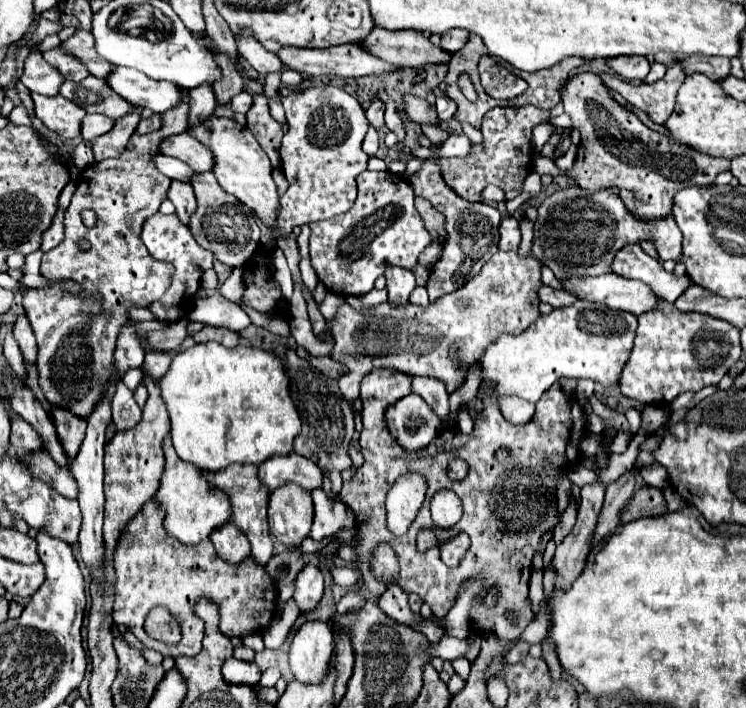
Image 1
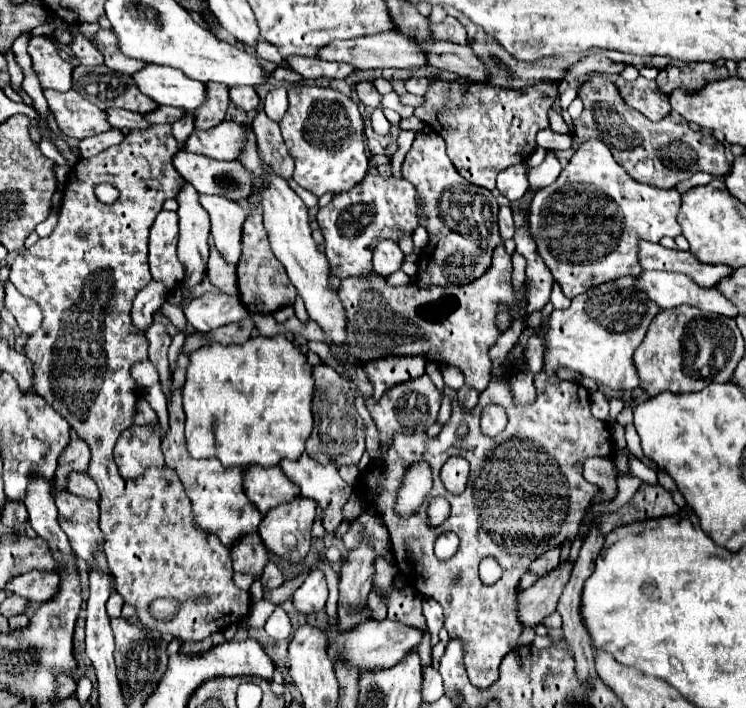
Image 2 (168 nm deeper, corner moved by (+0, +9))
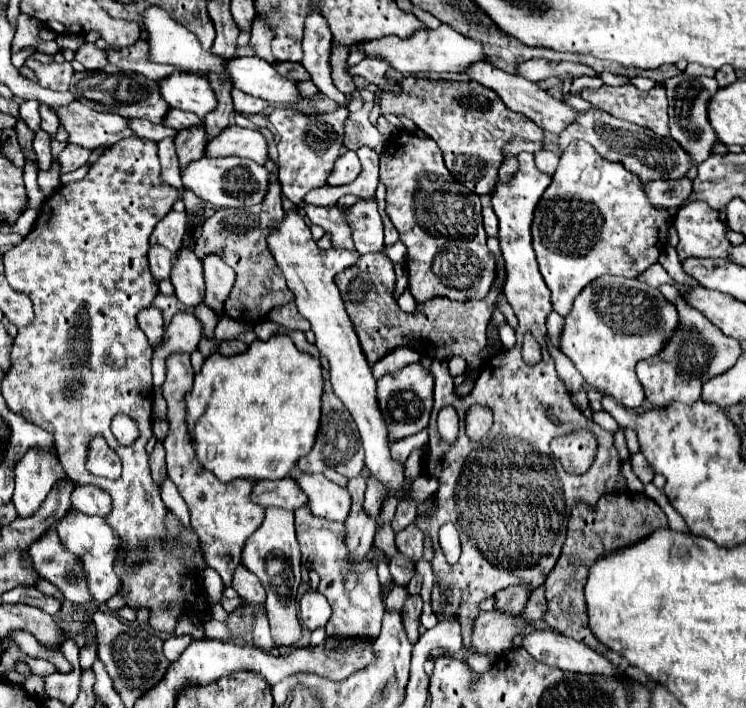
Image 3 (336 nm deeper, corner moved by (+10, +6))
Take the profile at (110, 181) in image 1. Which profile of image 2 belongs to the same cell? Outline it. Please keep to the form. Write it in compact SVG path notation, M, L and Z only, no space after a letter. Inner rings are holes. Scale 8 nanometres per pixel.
M154 124L150 126L148 130L132 130L120 144L100 152L98 156L94 158L88 158L88 160L78 160L72 170L70 170L70 176L68 176L68 182L64 186L64 196L62 196L62 206L60 206L60 212L58 212L58 224L56 228L52 230L50 236L46 238L40 238L32 248L26 248L26 250L20 250L20 254L16 256L14 264L10 266L10 282L18 288L18 292L22 292L24 296L30 296L32 300L36 300L44 312L44 320L42 320L42 326L28 338L24 350L26 350L26 356L32 360L34 364L34 380L32 380L32 390L34 394L42 396L46 402L50 402L50 406L62 416L68 420L68 424L72 426L72 430L78 434L80 440L84 440L92 452L92 458L90 458L90 468L86 470L86 474L90 478L94 478L94 482L98 484L100 488L100 528L106 536L106 544L104 544L104 552L106 552L106 558L108 558L108 568L110 572L114 574L116 578L116 588L118 588L118 594L124 598L126 604L132 604L136 606L138 610L138 616L140 616L140 622L150 628L150 630L158 630L162 634L172 634L174 638L180 638L184 642L190 642L190 640L202 640L218 630L224 630L228 628L228 624L236 624L238 620L244 620L248 616L248 610L250 610L250 594L248 590L240 590L234 586L232 582L232 564L230 564L230 554L228 554L228 548L218 540L218 536L210 534L210 532L202 532L196 524L194 524L194 514L192 514L192 508L190 508L190 500L182 488L182 482L178 480L176 472L172 468L166 468L166 466L150 466L142 476L134 478L134 480L124 480L120 478L118 474L118 468L112 460L112 450L114 450L114 444L118 440L118 436L124 432L124 428L130 428L134 424L134 414L136 414L136 404L140 400L140 396L144 396L144 390L138 388L138 384L134 382L134 378L130 376L130 368L136 364L136 362L142 362L142 360L148 360L148 352L146 352L146 336L142 332L138 332L138 328L134 328L132 320L130 320L130 308L132 308L132 302L134 302L134 296L152 280L150 276L150 268L148 268L148 232L158 216L158 212L162 210L164 202L168 198L176 198L182 184L186 184L186 180L182 180L182 176L178 176L178 170L174 168L172 164L172 156L178 152L178 146L176 146L176 140L174 136L170 134L170 126L166 124ZM100 182L108 182L112 186L118 188L120 196L114 204L102 204L96 196L94 196L94 186L100 184ZM156 598L172 598L172 600L178 600L178 612L172 620L168 622L160 622L156 618L150 616L150 604L156 600Z

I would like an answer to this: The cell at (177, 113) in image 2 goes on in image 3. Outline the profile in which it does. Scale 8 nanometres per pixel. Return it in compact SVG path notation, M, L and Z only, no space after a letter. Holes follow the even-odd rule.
M170 109L170 111L168 111L168 115L164 117L162 125L164 125L164 127L172 127L172 129L180 131L180 129L186 129L186 127L200 125L200 117L196 117L196 115L192 115L192 113L178 111L178 109Z

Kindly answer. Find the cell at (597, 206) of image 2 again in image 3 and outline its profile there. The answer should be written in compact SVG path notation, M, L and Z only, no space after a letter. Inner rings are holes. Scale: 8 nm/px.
M572 141L566 151L560 155L558 169L552 177L552 183L540 197L534 221L532 221L532 247L540 265L540 273L552 291L554 311L562 317L572 309L576 295L594 279L602 275L616 275L616 251L630 251L630 265L624 277L636 277L652 263L658 261L662 247L670 241L672 213L670 209L656 209L650 205L644 185L630 175L622 163L606 161L596 153L596 149L584 141Z

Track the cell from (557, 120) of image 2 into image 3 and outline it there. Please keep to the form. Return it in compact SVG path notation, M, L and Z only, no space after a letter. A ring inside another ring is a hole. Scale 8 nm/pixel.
M478 61L478 63L472 63L466 67L464 71L468 75L468 79L496 91L500 95L500 99L512 109L512 111L518 111L522 113L524 117L532 119L540 129L544 131L550 131L550 133L560 133L568 123L572 123L572 119L576 119L576 111L566 107L562 101L556 101L554 97L550 97L546 91L542 91L540 87L536 87L536 83L520 77L520 75L508 75L500 69L496 69L494 65L490 65L488 61Z

